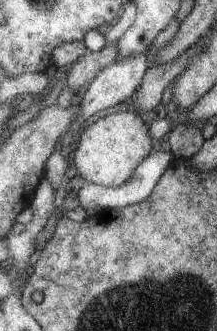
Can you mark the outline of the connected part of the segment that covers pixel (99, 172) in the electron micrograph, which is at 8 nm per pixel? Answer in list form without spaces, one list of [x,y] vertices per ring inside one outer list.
[[[135,112],[108,114],[87,125],[77,138],[74,159],[79,177],[86,183],[100,184],[111,188],[126,184],[135,175],[136,168],[151,155],[154,141],[150,137],[150,128],[146,121]]]

